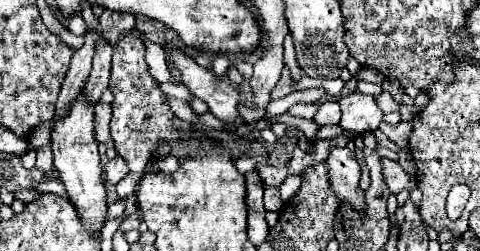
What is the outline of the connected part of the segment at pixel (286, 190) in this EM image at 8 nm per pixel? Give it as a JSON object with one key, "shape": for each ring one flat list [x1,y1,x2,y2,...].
{"shape":[[303,175,288,176,279,186,280,197,284,203,287,203,289,199,292,199,297,194,302,180]]}

